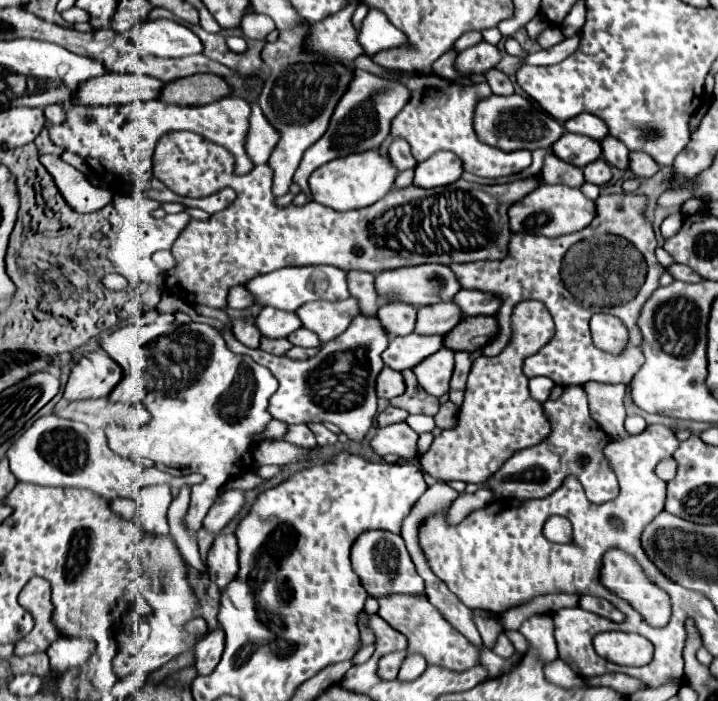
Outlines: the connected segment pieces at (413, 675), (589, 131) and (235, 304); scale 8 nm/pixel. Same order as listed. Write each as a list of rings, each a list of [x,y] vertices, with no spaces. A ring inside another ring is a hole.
[[[408,654],[406,660],[402,662],[398,678],[400,680],[416,680],[426,670],[426,666],[428,664],[426,664],[424,656],[420,656],[420,654]]]
[[[580,114],[572,120],[568,120],[564,126],[568,132],[592,136],[594,140],[604,140],[604,136],[608,136],[608,126],[604,124],[604,120],[600,120],[598,116],[592,116],[592,114]]]
[[[236,286],[228,294],[228,308],[250,308],[252,304],[256,304],[256,298],[244,286]]]

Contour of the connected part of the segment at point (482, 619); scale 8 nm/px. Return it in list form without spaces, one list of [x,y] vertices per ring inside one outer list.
[[[474,612],[474,616],[476,616],[478,632],[482,636],[484,646],[492,650],[492,646],[496,644],[496,638],[504,630],[504,626],[500,624],[500,620],[496,616],[484,616],[484,612]]]

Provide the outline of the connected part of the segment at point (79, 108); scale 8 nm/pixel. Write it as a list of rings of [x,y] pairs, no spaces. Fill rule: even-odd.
[[[228,96],[226,100],[212,102],[208,106],[172,106],[162,100],[154,102],[130,102],[122,106],[82,106],[82,104],[64,104],[66,120],[62,124],[50,124],[48,134],[50,140],[62,150],[70,150],[86,160],[90,170],[110,186],[124,184],[128,178],[146,198],[158,202],[182,202],[190,208],[206,210],[208,214],[220,212],[228,208],[236,200],[236,192],[232,188],[224,188],[204,200],[184,198],[164,186],[152,174],[152,154],[158,138],[164,132],[174,130],[192,130],[196,134],[204,134],[204,138],[228,148],[236,158],[236,172],[246,174],[254,168],[254,162],[246,154],[246,136],[250,128],[250,104],[244,98]]]

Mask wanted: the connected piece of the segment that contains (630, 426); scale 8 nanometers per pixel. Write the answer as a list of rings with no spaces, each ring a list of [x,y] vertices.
[[[628,416],[626,418],[626,430],[630,434],[640,434],[646,428],[646,422],[642,416]]]

